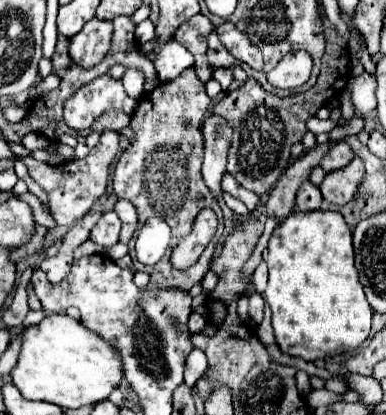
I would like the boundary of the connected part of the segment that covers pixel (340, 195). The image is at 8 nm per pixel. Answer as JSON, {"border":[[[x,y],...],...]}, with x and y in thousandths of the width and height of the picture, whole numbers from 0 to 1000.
{"border":[[[920,378],[899,402],[847,417],[826,455],[842,484],[863,494],[894,494],[920,475],[925,441],[935,441],[935,431],[940,431],[940,393],[935,383]]]}

